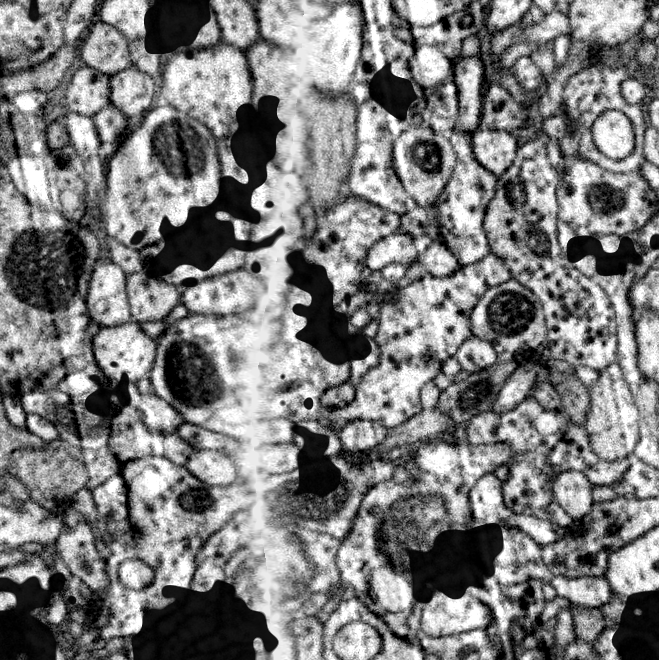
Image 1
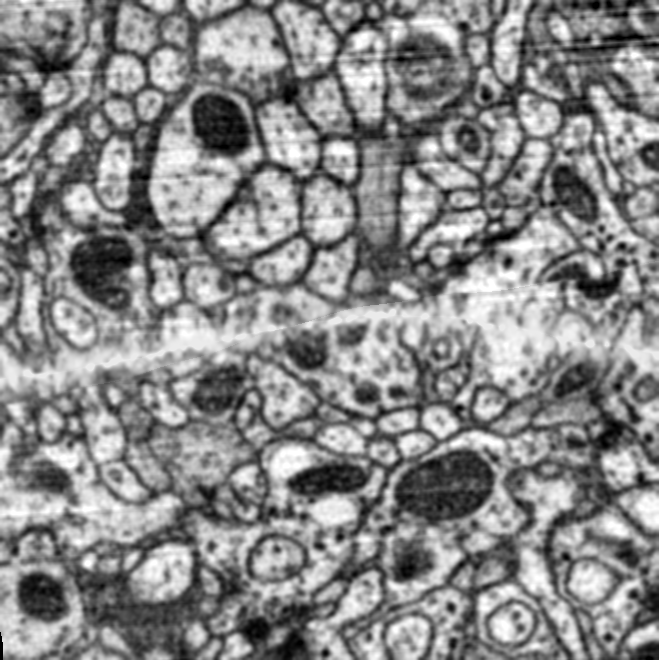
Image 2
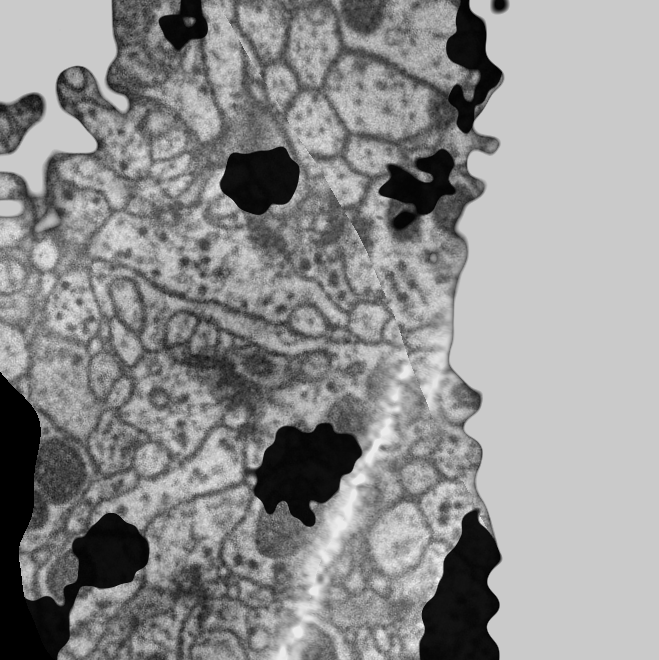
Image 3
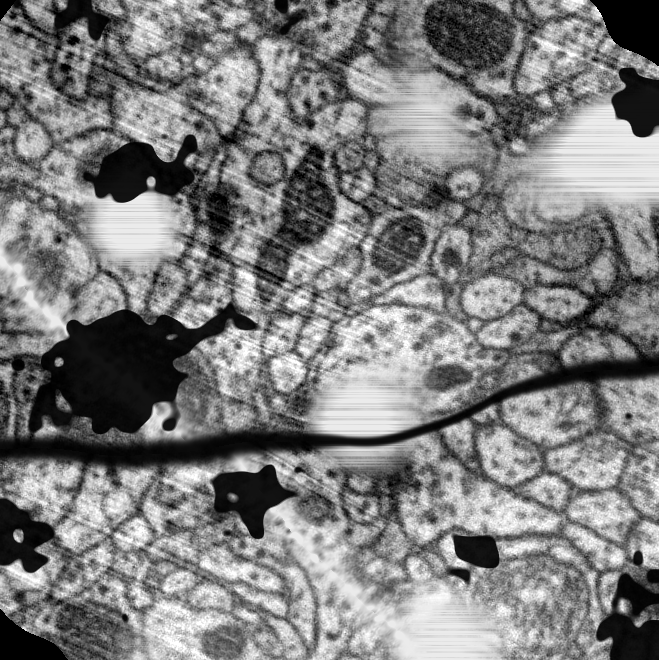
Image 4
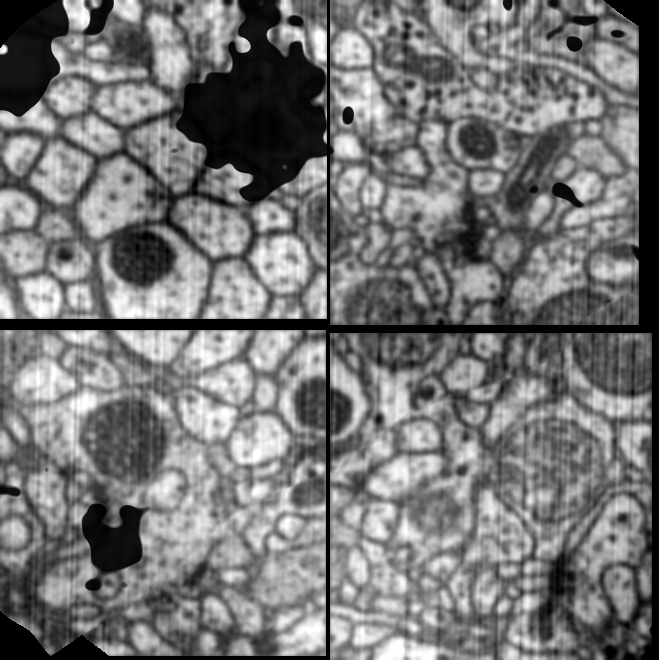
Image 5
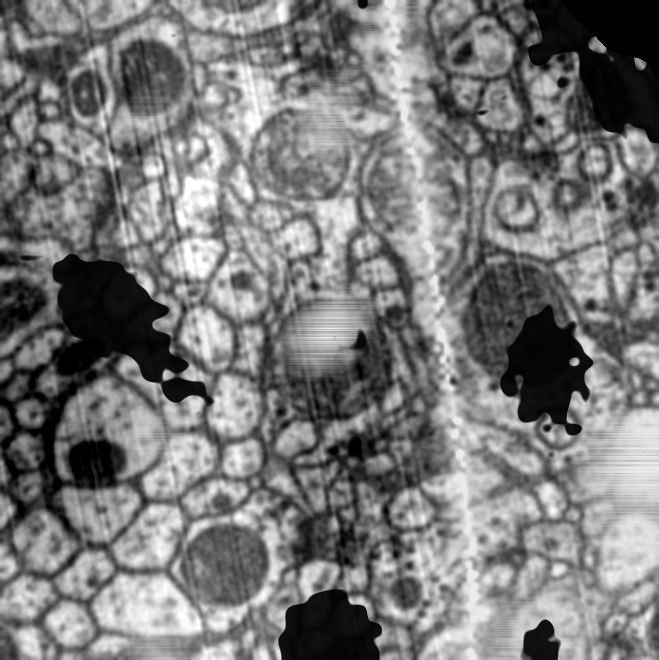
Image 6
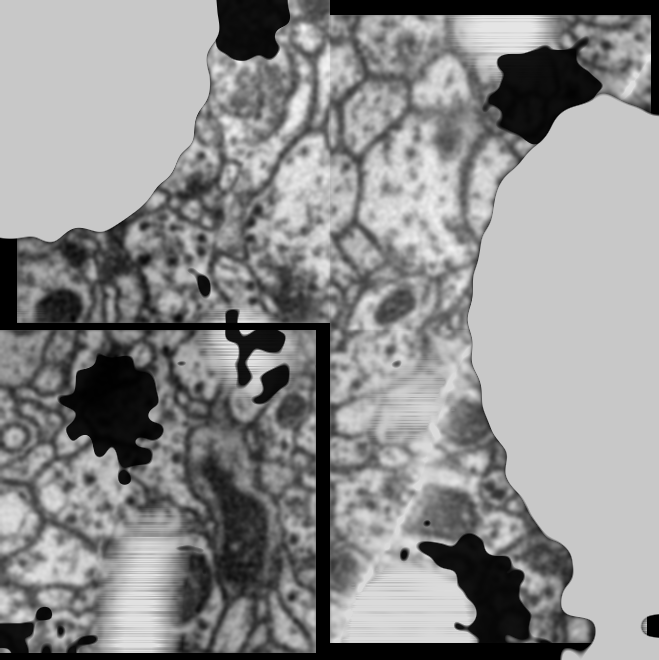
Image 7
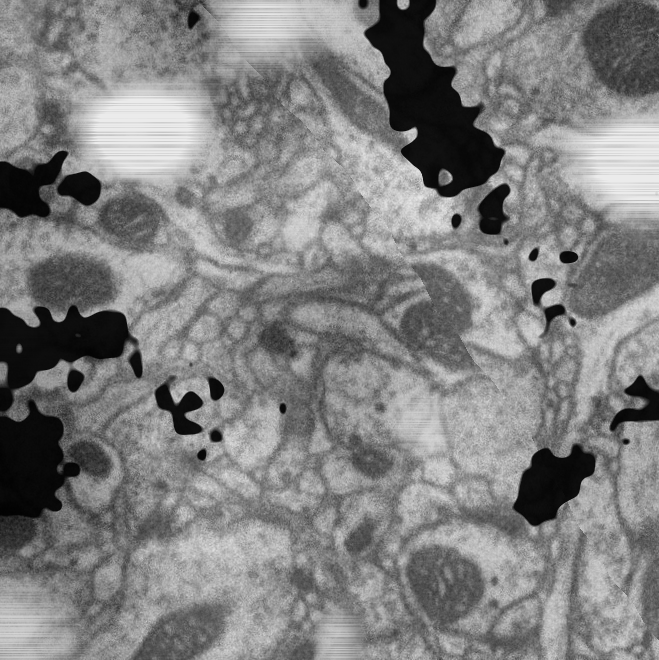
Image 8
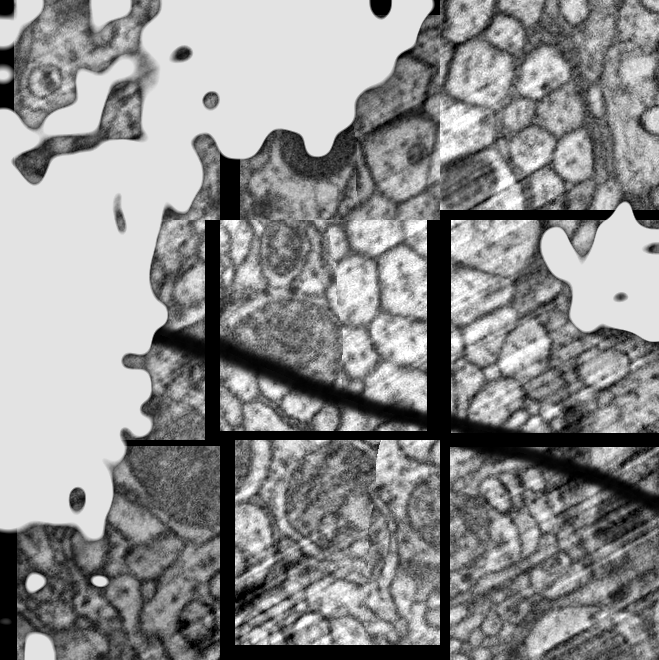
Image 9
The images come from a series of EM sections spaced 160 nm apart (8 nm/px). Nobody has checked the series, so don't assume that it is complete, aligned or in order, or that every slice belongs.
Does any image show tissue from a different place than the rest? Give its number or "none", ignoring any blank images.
8

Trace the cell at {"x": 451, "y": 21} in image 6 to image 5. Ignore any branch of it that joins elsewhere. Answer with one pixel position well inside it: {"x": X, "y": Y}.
{"x": 618, "y": 535}

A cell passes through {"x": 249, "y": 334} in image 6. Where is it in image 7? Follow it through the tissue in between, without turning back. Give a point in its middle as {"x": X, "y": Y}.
{"x": 341, "y": 274}

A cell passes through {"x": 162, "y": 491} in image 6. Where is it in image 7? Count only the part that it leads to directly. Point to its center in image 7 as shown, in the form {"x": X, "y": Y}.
{"x": 375, "y": 104}

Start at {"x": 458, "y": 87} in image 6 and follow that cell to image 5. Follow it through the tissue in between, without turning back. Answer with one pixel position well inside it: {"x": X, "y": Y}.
{"x": 620, "y": 582}

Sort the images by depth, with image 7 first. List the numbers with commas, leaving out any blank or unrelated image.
7, 4, 3, 2, 1, 5, 9, 6

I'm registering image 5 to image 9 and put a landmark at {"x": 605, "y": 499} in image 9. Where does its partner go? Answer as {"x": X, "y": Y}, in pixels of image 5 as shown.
{"x": 299, "y": 579}

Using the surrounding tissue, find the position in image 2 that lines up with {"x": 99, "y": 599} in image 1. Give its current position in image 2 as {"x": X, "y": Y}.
{"x": 248, "y": 582}

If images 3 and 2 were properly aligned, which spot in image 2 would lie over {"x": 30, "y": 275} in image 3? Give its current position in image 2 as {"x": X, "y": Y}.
{"x": 646, "y": 214}

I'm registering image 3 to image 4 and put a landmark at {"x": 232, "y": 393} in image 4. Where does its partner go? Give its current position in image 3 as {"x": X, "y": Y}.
{"x": 351, "y": 370}

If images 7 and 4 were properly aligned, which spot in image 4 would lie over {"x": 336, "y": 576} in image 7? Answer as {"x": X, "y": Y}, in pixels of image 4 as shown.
{"x": 172, "y": 274}

